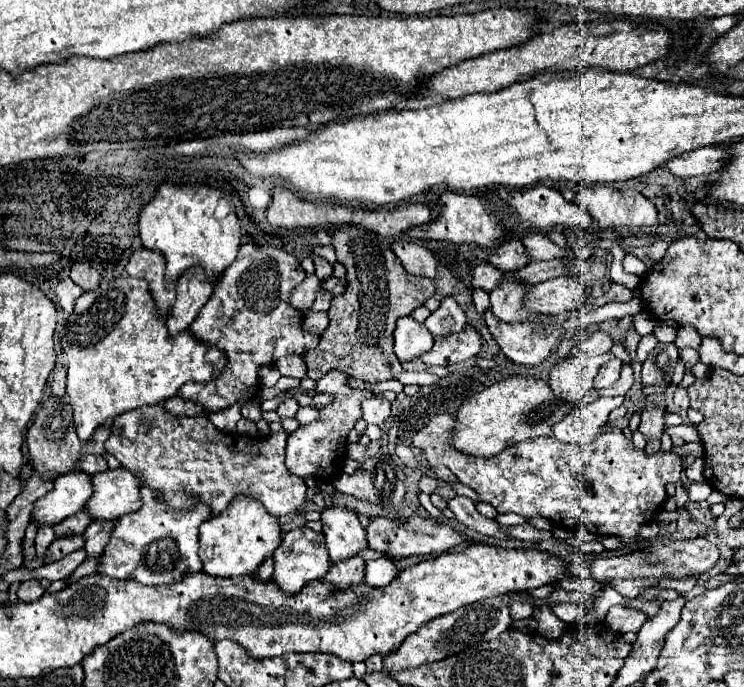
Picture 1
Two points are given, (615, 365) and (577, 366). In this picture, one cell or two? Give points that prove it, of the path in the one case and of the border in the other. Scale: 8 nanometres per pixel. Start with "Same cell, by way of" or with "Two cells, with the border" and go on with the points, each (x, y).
Two cells, with the border (596, 391), (593, 382), (596, 378), (596, 375), (598, 374), (599, 368), (606, 361), (609, 361), (613, 356)

